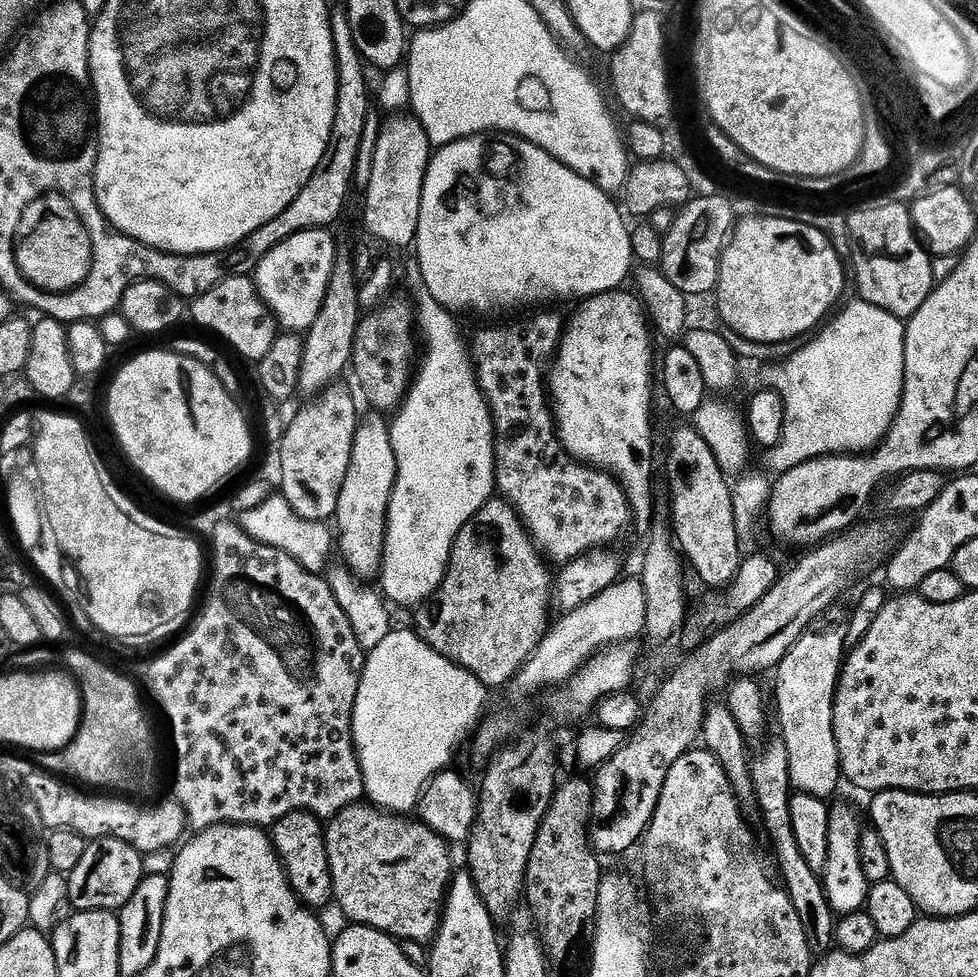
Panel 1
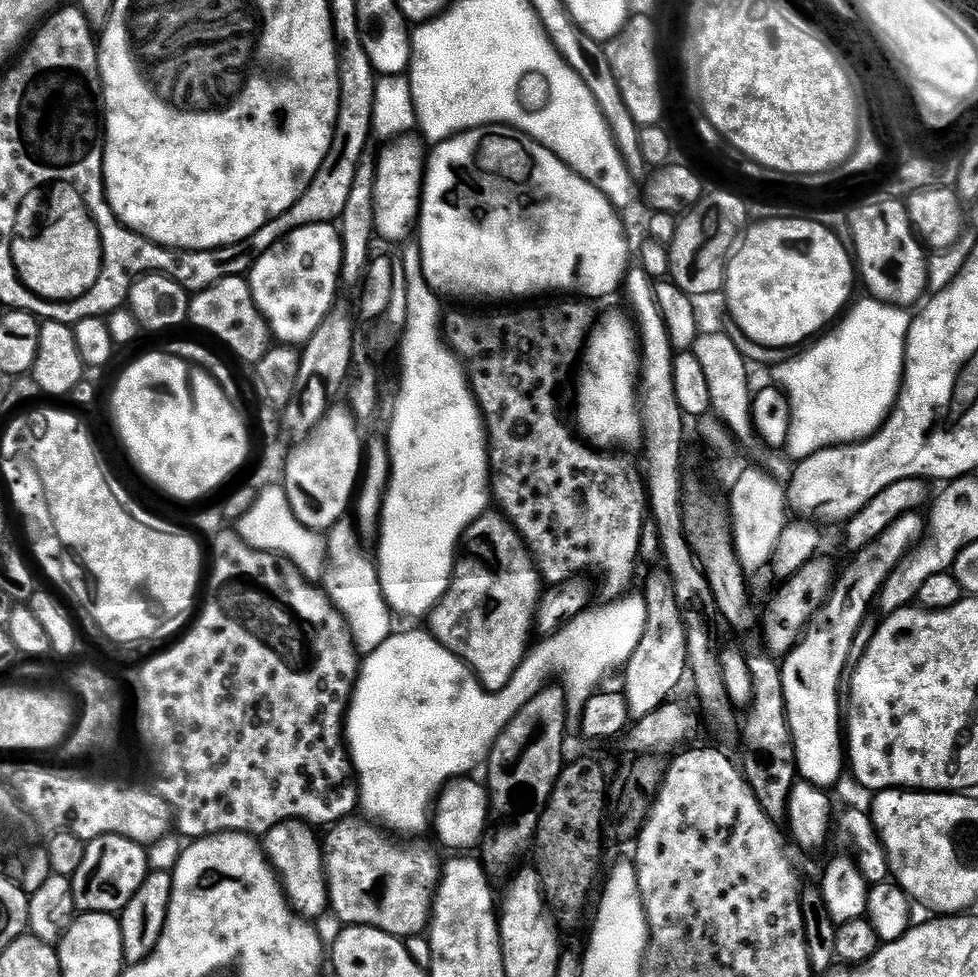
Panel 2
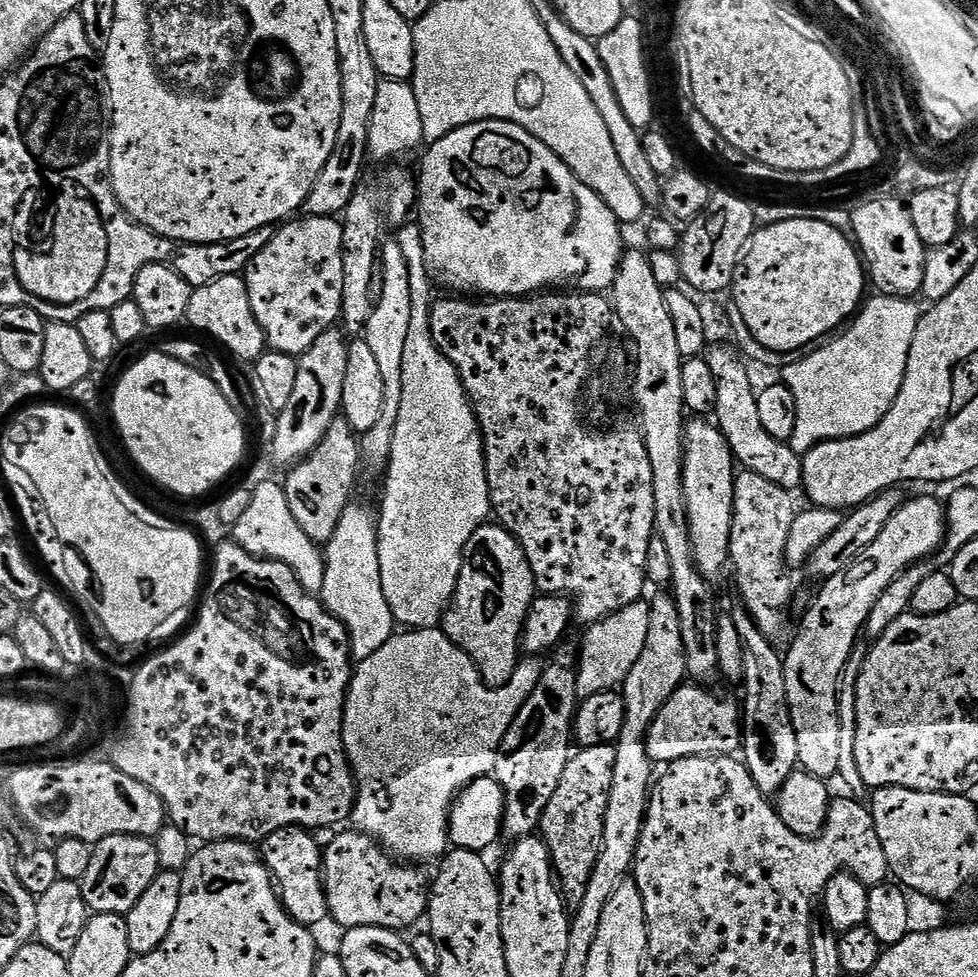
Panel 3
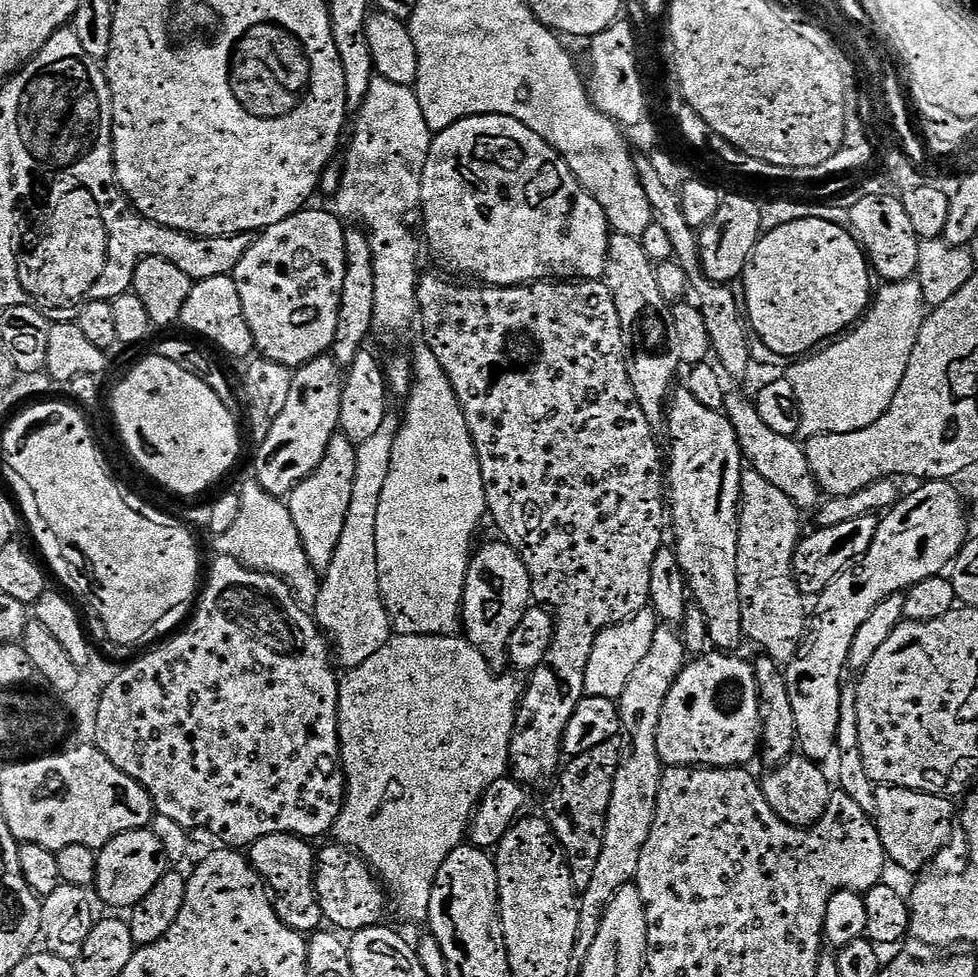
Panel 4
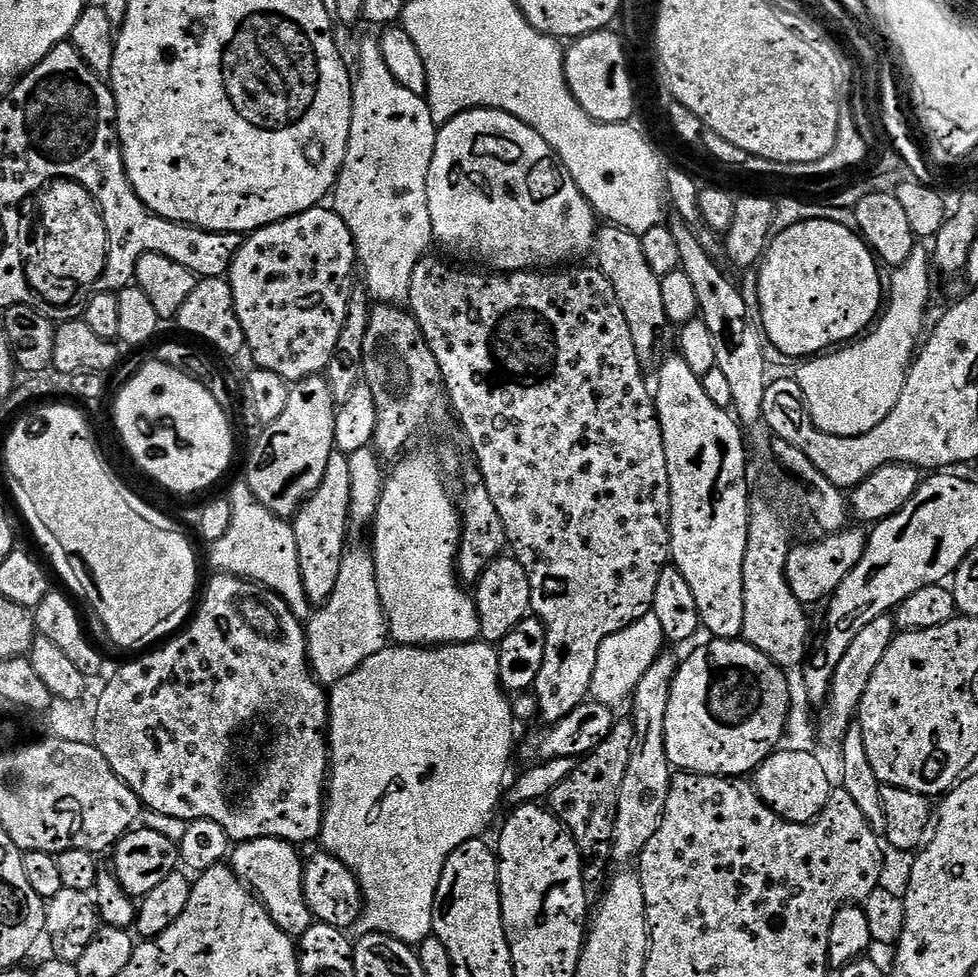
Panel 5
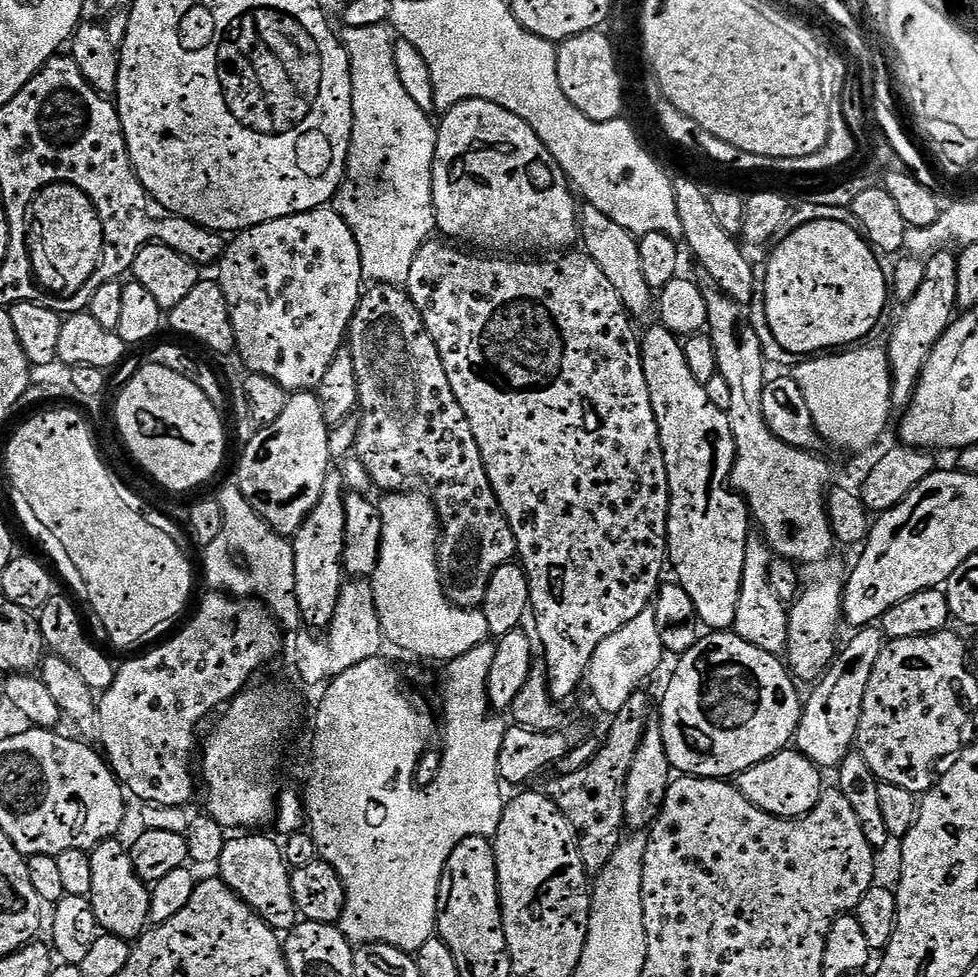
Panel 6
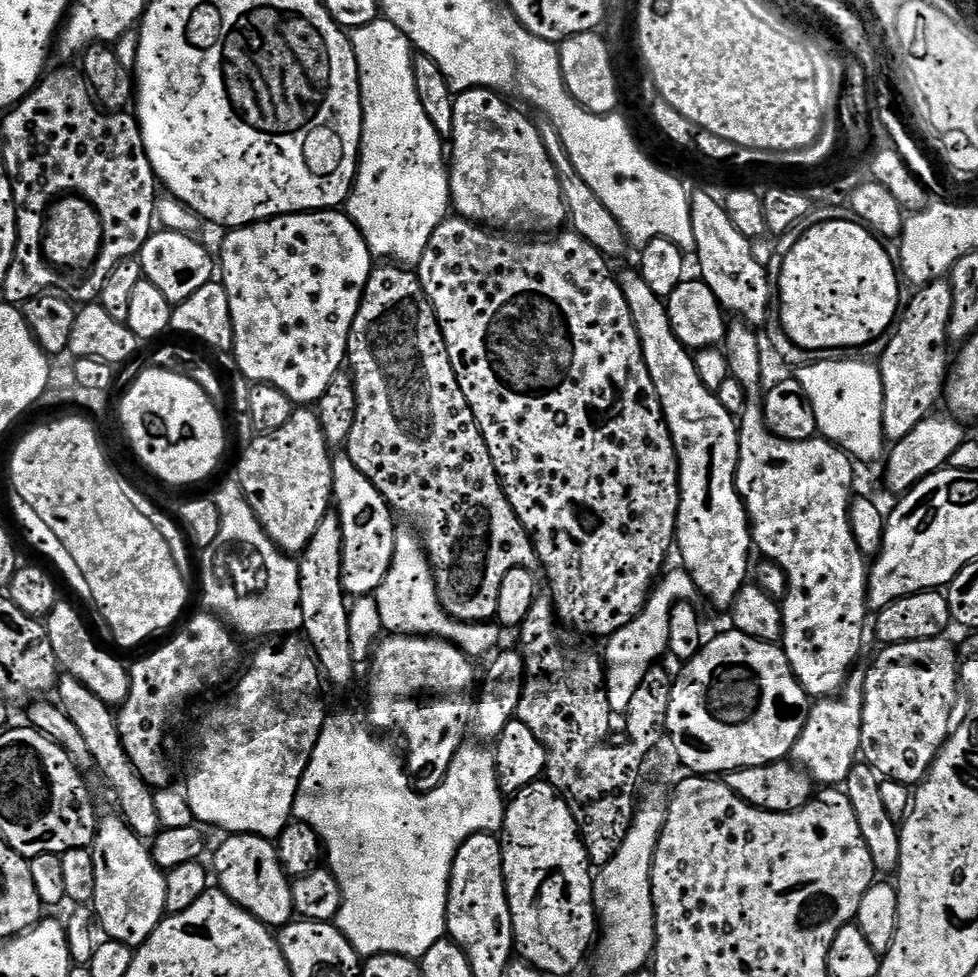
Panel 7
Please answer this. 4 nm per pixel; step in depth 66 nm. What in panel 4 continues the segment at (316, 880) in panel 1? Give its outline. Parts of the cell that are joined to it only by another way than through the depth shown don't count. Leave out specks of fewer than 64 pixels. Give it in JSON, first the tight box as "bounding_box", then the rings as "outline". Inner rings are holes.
{"bounding_box":[246,832,325,934],"outline":[[[279,832],[266,838],[258,838],[258,842],[251,844],[246,852],[252,869],[258,873],[274,897],[278,918],[282,918],[282,922],[290,926],[290,930],[301,934],[311,934],[325,923],[316,898],[318,856],[308,844],[311,843],[305,837]]]}

